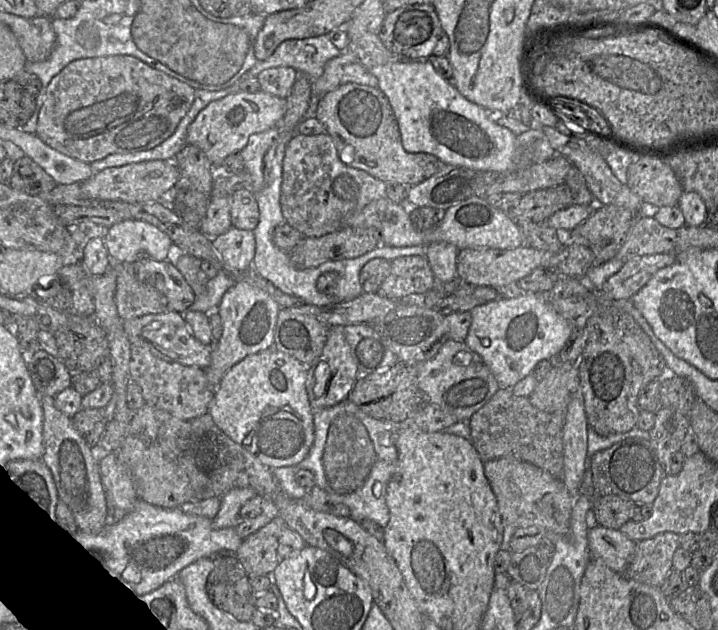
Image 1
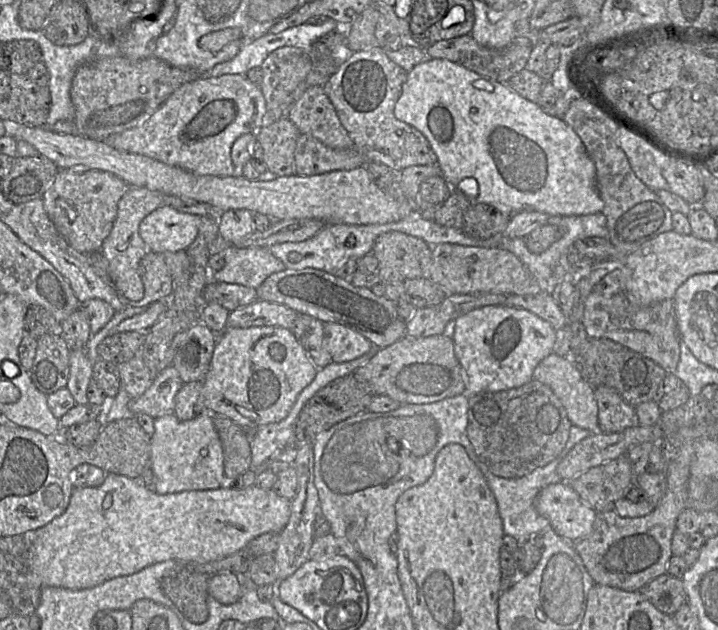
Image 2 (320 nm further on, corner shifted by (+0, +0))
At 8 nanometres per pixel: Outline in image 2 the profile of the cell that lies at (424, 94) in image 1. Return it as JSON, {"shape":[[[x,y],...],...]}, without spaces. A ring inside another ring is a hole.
{"shape":[[[427,58],[408,72],[402,85],[402,94],[394,107],[394,115],[398,120],[418,129],[427,138],[438,157],[437,165],[441,170],[442,177],[450,185],[453,193],[463,195],[471,205],[489,204],[502,207],[510,212],[538,211],[550,216],[581,216],[602,213],[604,202],[597,189],[595,164],[589,157],[580,137],[562,118],[546,114],[538,103],[525,99],[511,89],[507,83],[497,82],[447,59]]]}

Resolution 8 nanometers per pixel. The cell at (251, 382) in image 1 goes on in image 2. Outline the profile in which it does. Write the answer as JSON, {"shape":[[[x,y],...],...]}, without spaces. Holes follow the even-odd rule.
{"shape":[[[261,326],[225,329],[218,334],[209,369],[202,380],[204,408],[224,415],[245,430],[283,420],[318,368],[287,328]]]}

